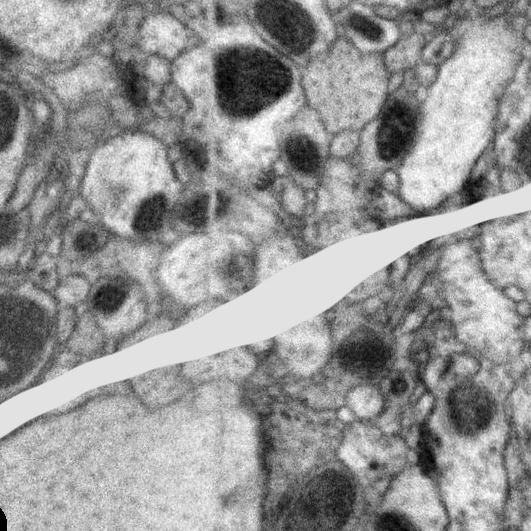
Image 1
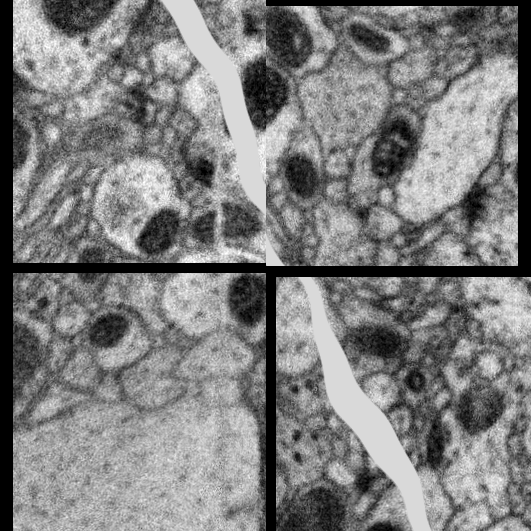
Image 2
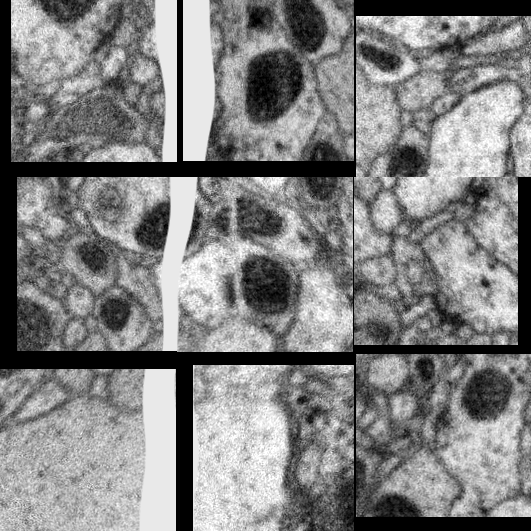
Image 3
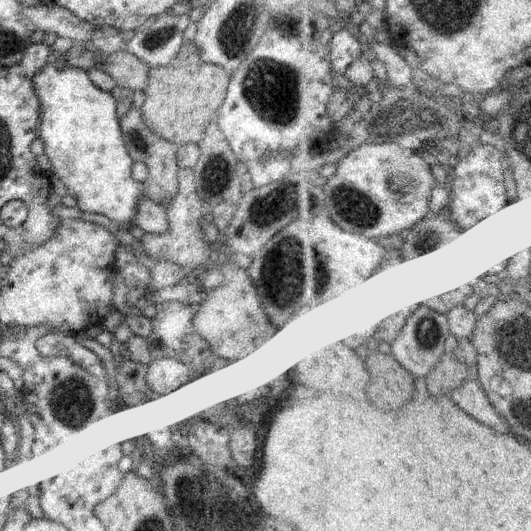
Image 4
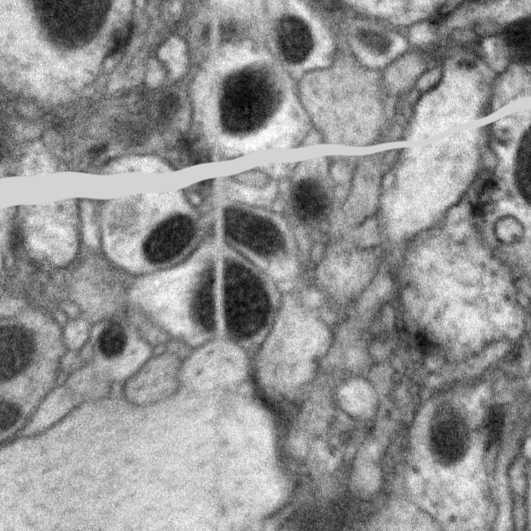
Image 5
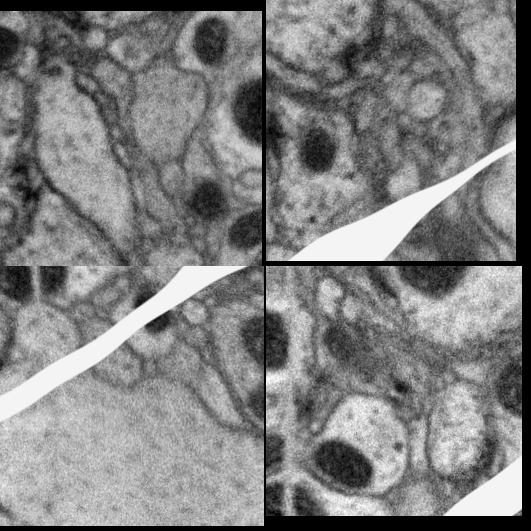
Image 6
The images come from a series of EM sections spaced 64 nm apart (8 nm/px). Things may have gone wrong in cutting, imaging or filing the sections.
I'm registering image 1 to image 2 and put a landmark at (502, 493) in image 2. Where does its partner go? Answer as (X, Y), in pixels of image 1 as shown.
(500, 509)

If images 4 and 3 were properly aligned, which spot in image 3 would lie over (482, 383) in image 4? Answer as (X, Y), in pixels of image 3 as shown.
(34, 385)

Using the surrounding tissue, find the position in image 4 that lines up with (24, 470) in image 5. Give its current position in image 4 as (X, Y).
(504, 470)

